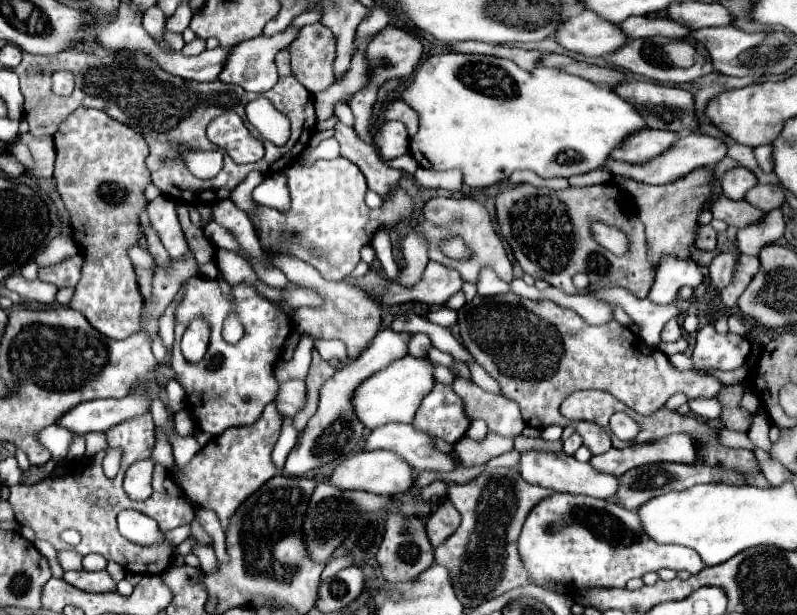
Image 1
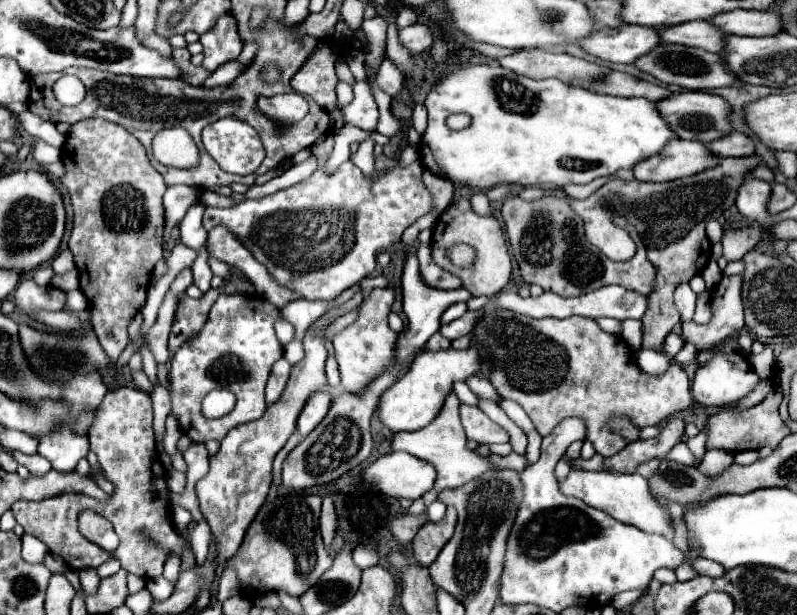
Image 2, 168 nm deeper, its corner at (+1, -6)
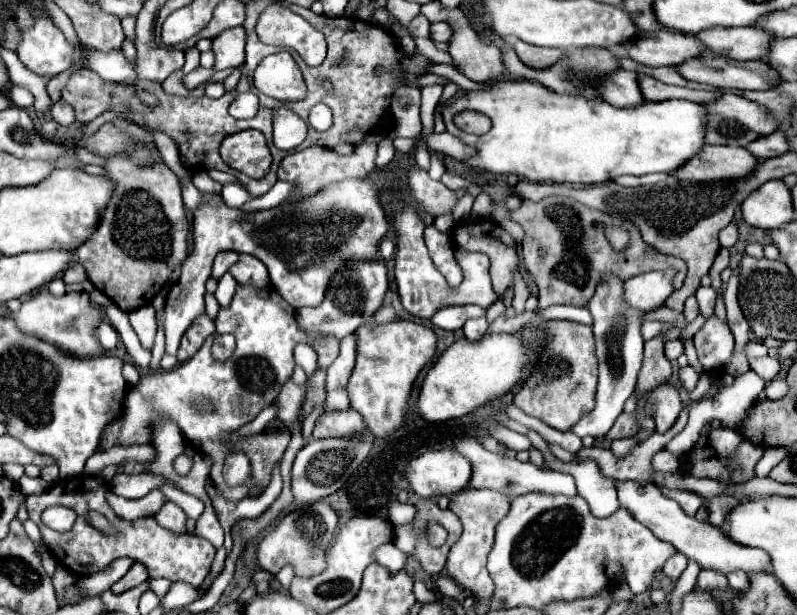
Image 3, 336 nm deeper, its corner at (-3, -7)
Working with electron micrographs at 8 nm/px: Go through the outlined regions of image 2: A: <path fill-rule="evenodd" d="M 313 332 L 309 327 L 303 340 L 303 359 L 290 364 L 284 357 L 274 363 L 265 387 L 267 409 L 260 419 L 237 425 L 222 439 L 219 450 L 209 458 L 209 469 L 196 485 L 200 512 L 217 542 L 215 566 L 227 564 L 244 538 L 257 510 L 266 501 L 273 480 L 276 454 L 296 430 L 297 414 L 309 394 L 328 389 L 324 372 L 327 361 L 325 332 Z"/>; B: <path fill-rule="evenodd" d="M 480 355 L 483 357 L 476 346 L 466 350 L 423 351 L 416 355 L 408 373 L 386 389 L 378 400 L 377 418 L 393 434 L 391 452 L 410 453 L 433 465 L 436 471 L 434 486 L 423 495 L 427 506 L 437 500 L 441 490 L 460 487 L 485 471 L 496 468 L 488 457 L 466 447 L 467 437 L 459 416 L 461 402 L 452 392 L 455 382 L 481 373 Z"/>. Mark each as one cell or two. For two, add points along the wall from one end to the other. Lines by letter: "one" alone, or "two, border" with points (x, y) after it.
A: two, border (291, 364), (288, 378), (279, 396), (275, 401), (267, 405)
B: two, border (451, 391), (444, 397), (437, 415), (427, 424), (417, 430), (401, 430), (393, 434)

